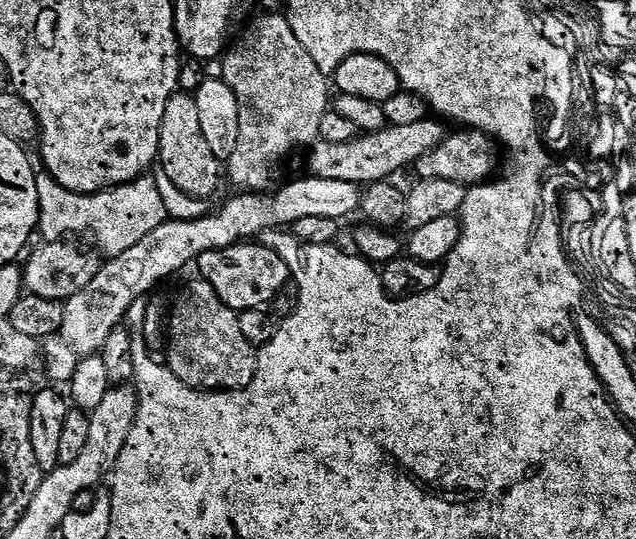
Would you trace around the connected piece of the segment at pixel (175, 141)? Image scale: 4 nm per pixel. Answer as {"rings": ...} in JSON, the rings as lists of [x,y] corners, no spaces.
{"rings":[[[184,89],[178,90],[167,101],[167,109],[163,112],[163,125],[159,129],[159,166],[171,177],[172,184],[177,185],[185,194],[189,194],[194,201],[209,199],[217,191],[221,179],[223,183],[223,163],[211,153],[207,140],[203,138],[203,128],[199,121],[199,105],[192,94]]]}

